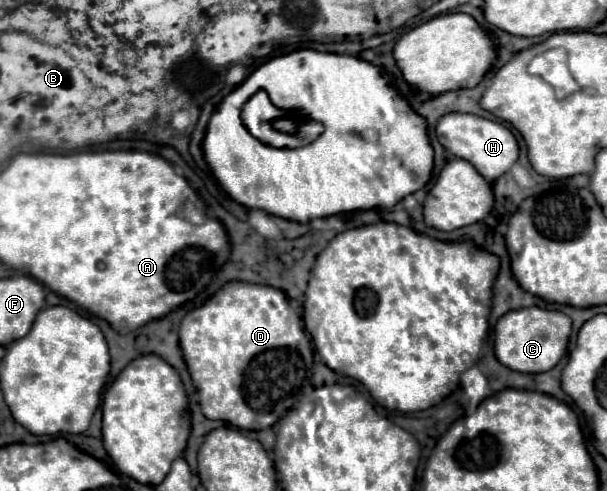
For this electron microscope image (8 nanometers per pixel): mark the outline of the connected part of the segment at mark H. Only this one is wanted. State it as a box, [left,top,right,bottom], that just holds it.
[436,113,518,181]

